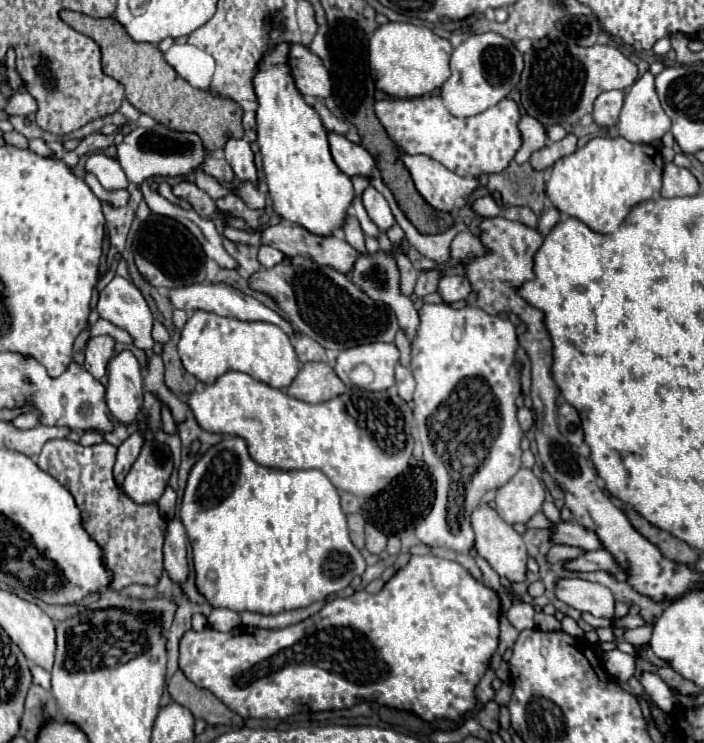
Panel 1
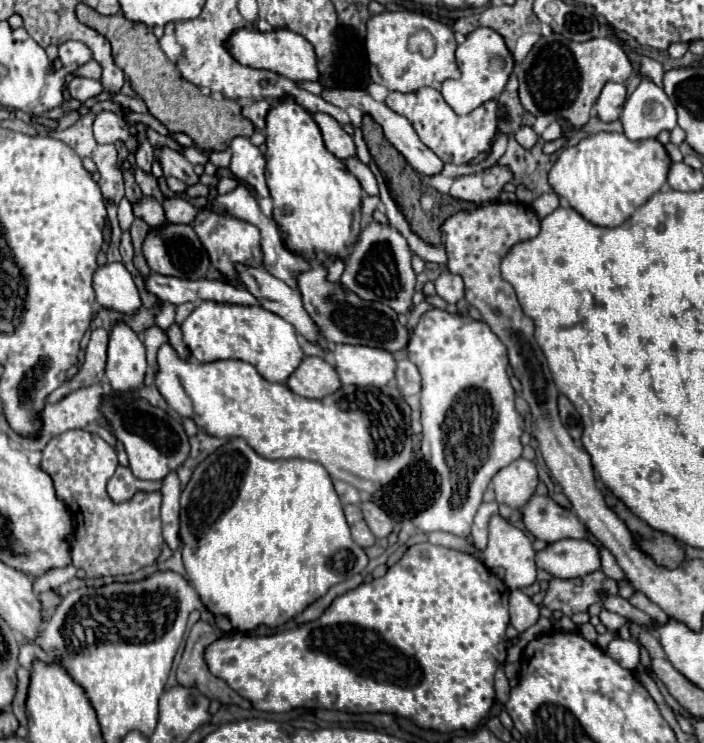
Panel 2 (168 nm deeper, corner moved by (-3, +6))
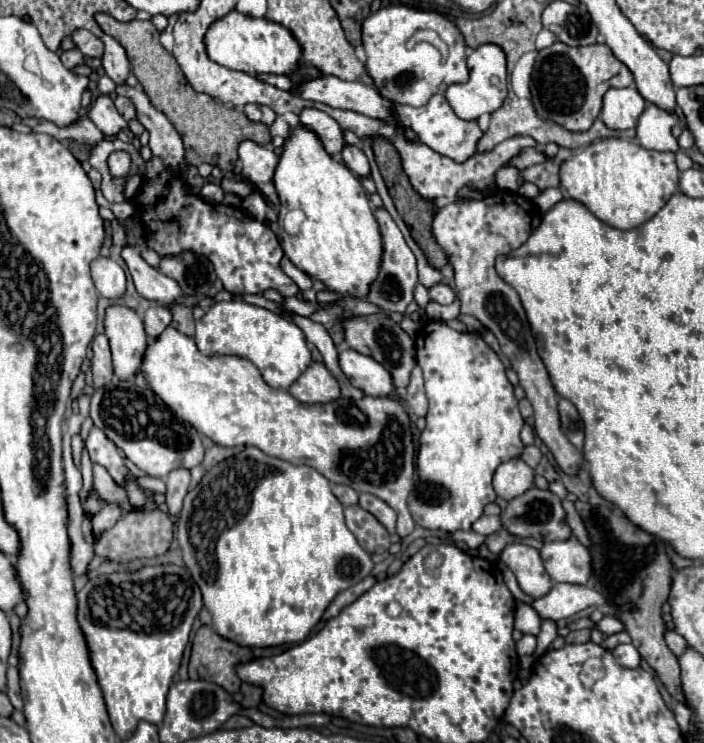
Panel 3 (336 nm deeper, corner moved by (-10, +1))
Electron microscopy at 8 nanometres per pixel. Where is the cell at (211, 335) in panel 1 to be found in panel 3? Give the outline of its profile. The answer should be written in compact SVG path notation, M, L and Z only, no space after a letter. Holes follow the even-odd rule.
M243 301L213 303L197 321L195 343L203 355L237 355L249 359L267 385L275 389L287 389L311 363L305 335L293 321Z

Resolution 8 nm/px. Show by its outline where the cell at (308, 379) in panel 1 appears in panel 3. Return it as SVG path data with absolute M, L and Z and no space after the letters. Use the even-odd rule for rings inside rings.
M311 363L289 393L303 403L331 403L339 397L339 385L323 363Z

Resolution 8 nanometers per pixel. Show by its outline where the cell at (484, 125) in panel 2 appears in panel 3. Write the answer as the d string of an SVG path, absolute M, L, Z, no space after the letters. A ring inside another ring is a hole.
M433 95L429 99L429 103L425 103L423 107L409 107L409 105L399 107L397 113L399 113L401 125L407 125L407 129L415 129L417 137L425 145L429 145L433 151L437 151L441 155L451 157L457 163L465 161L467 157L471 157L477 151L477 141L483 135L475 121L459 119L443 95Z

